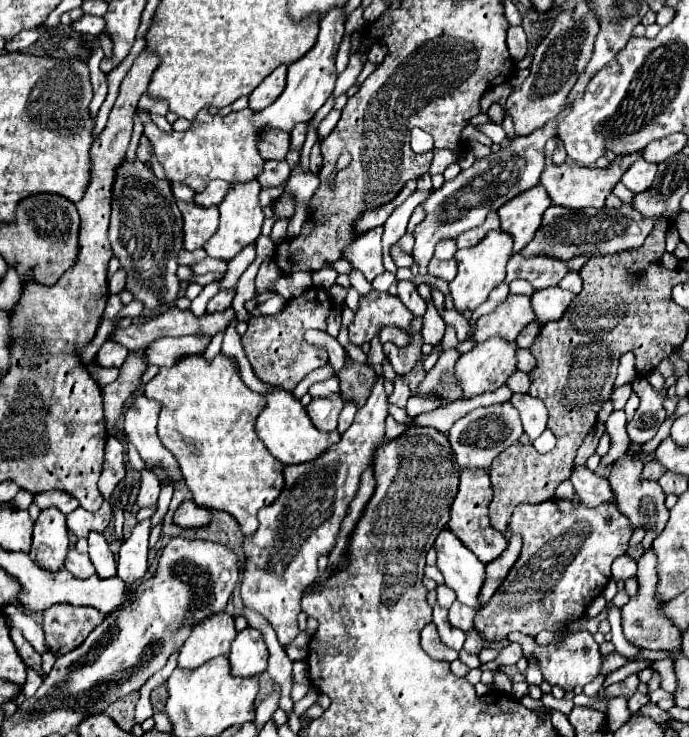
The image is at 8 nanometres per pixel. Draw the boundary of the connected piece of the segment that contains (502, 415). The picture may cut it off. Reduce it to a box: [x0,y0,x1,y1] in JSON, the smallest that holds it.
[449,402,523,468]

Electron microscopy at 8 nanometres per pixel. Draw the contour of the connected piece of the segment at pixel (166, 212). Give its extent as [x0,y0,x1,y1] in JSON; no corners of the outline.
[109,158,183,310]

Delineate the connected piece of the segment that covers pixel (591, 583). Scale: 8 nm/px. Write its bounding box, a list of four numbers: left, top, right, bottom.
[475,498,633,642]

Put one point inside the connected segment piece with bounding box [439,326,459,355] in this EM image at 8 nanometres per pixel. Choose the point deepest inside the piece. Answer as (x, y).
(450, 340)

